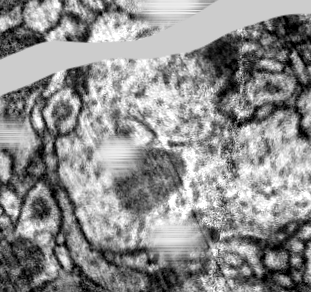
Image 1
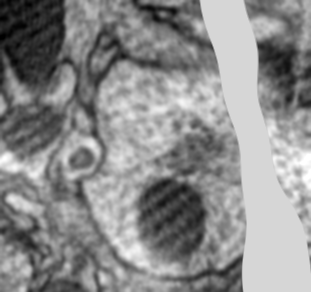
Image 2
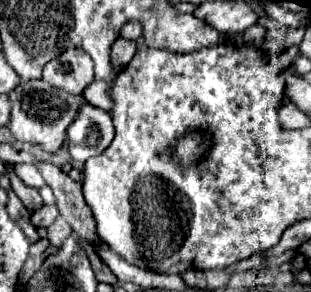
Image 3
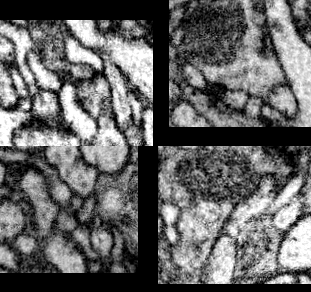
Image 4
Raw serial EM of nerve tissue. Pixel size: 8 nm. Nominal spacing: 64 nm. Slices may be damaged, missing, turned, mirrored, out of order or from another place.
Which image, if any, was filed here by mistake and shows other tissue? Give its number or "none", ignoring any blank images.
4

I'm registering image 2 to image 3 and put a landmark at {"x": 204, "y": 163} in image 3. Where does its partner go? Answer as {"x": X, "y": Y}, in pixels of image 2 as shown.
{"x": 205, "y": 165}

